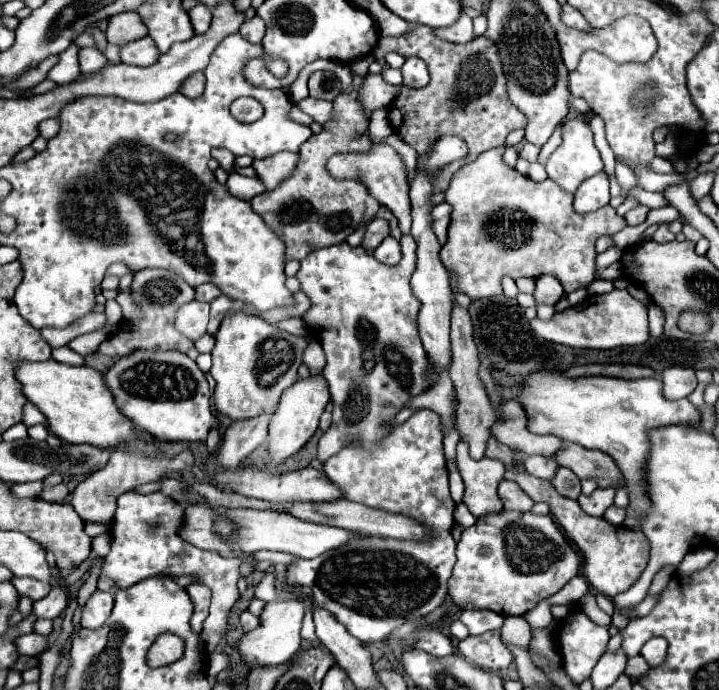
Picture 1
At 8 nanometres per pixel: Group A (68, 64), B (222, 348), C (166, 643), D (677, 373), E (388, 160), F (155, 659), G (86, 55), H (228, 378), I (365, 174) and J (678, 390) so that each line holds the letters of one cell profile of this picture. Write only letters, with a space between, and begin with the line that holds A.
A
B H
C F
D J
E I
G

